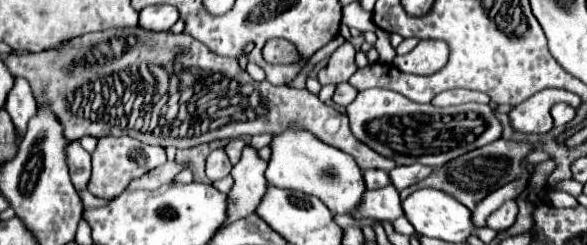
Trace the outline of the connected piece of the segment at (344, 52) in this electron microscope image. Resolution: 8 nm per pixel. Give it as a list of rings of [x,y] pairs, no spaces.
[[[344,43],[340,45],[328,59],[326,67],[322,67],[318,71],[318,81],[320,85],[338,85],[342,81],[348,81],[350,75],[354,75],[356,71],[356,63],[354,63],[354,47],[352,43]]]

